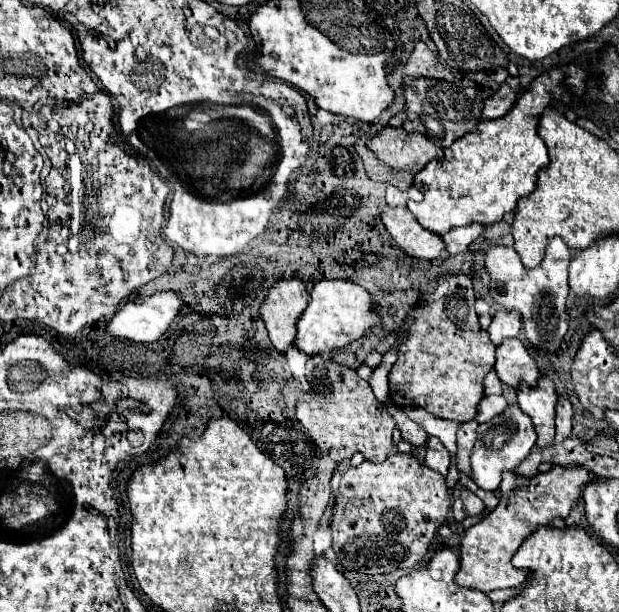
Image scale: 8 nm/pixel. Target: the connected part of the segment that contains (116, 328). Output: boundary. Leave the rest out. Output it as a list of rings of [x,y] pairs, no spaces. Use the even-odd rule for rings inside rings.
[[[166,291],[128,301],[108,323],[106,333],[134,343],[154,343],[180,313],[180,295]]]

